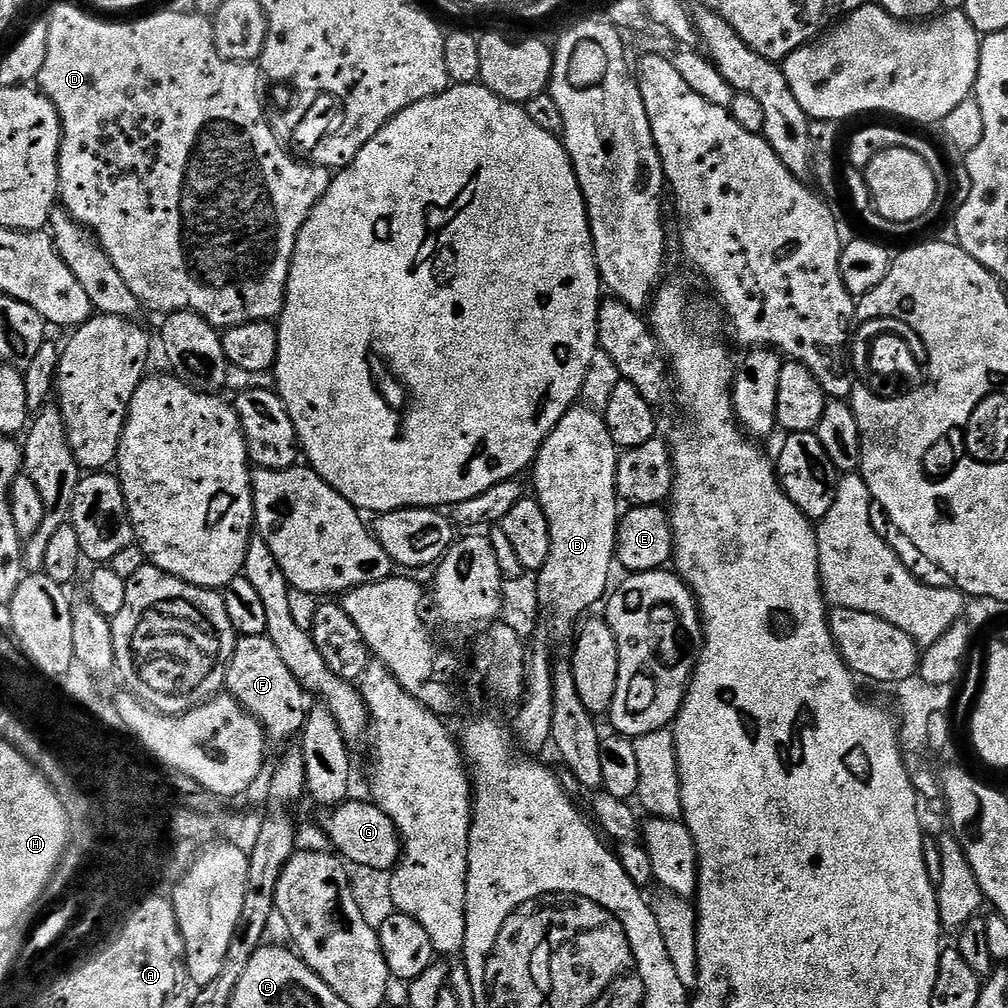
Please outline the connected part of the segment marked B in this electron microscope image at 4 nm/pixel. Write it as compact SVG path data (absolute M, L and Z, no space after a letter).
M573 406L544 439L531 469L532 480L536 483L534 496L540 501L550 526L550 558L546 558L546 566L540 568L537 590L543 619L548 619L548 628L560 644L567 645L573 639L578 621L588 614L583 612L590 611L600 599L601 603L610 592L608 579L612 576L616 558L616 525L622 515L622 504L616 495L619 461L620 452L614 438L610 438L603 415L591 406Z

